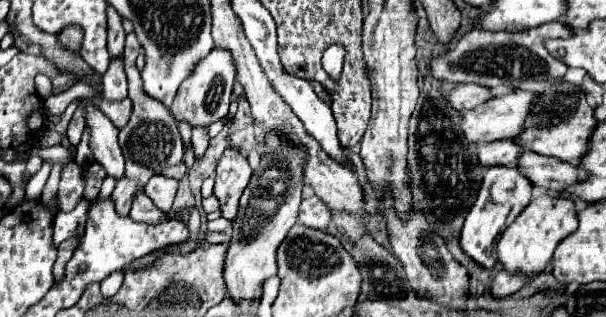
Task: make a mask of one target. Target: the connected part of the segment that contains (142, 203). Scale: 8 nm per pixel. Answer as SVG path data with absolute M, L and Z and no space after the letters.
M143 190L137 192L129 216L131 216L133 220L137 220L137 222L147 222L147 224L153 224L153 226L167 220L167 216L165 216L161 210L157 210L157 206L153 206L153 202L145 196Z

